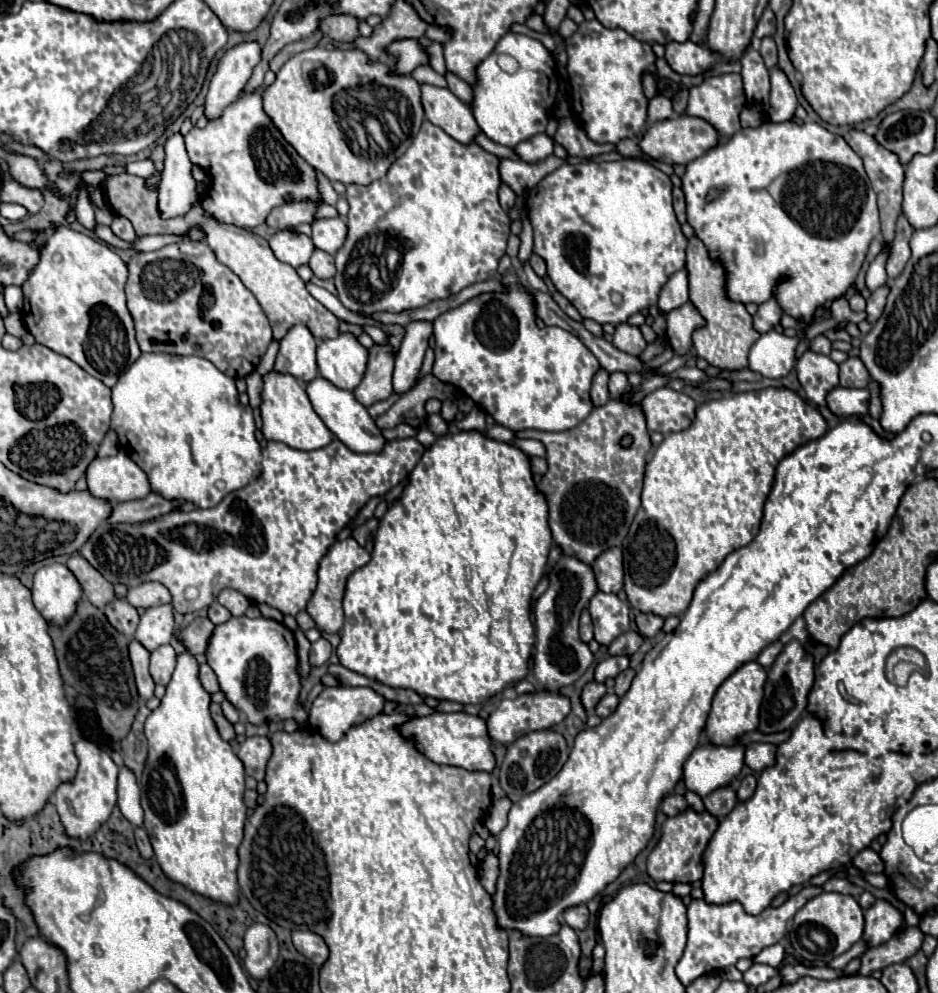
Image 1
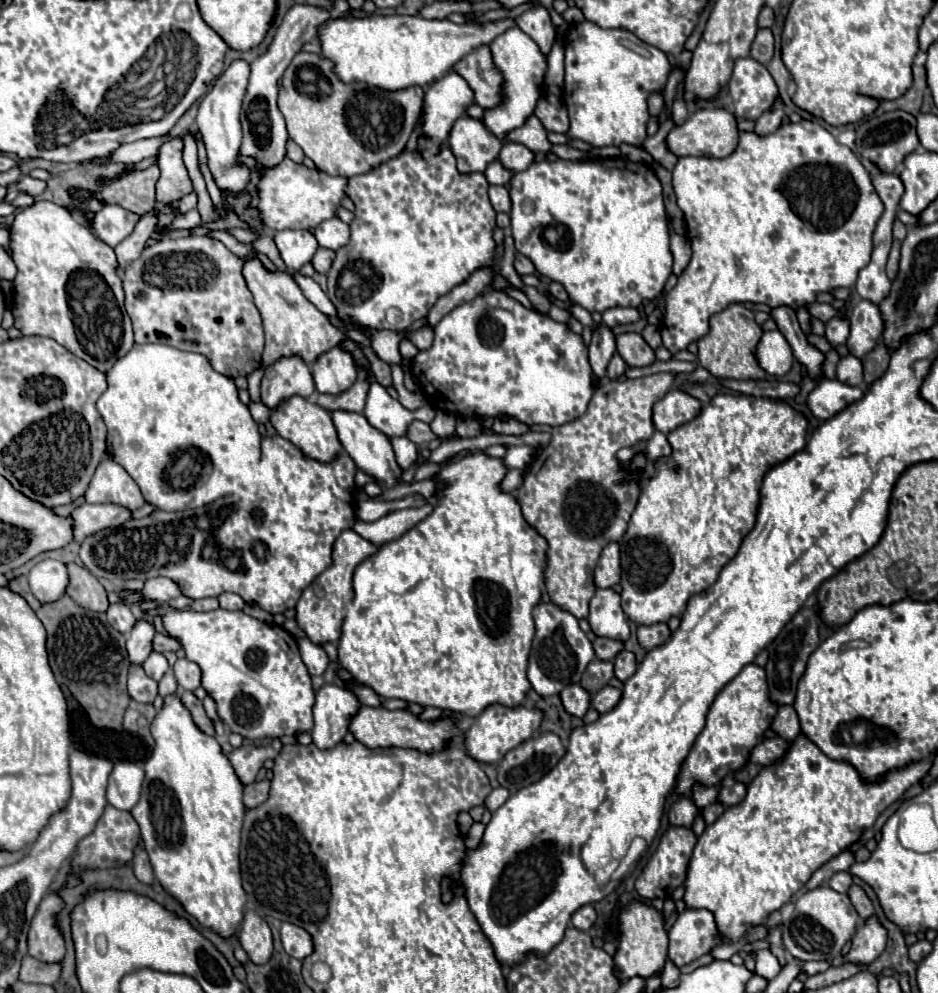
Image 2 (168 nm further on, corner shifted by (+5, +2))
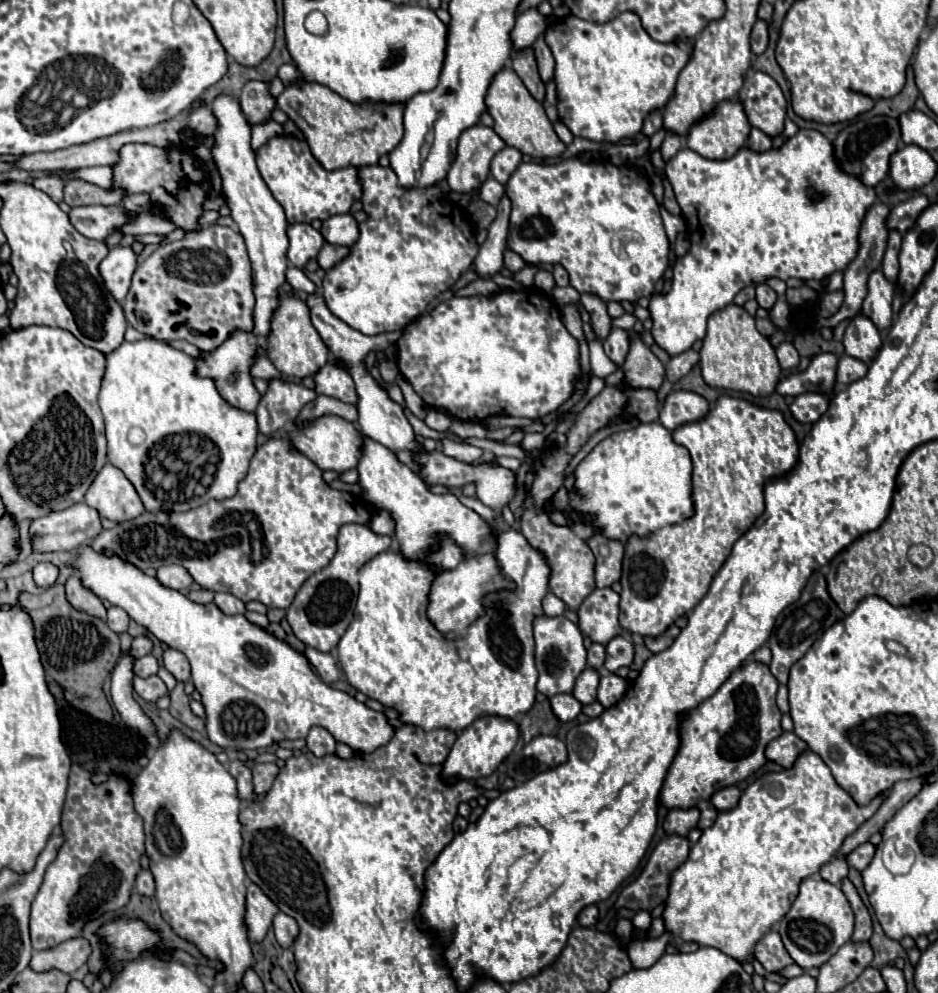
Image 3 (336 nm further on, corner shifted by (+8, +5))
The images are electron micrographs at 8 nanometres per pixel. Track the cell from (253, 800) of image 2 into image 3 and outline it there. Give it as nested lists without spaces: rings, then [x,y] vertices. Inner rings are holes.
[[[258,763],[258,765],[252,767],[254,787],[256,787],[256,793],[258,793],[258,795],[266,793],[266,791],[272,787],[278,771],[280,771],[280,769],[278,769],[276,763]]]

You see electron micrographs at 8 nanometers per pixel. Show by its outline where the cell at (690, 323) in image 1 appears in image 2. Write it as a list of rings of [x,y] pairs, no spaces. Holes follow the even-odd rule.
[[[801,120],[797,124],[783,124],[773,134],[767,136],[759,136],[755,132],[741,132],[737,148],[725,158],[709,158],[709,156],[679,158],[679,162],[673,168],[673,190],[677,196],[677,204],[683,210],[687,222],[687,236],[693,248],[689,266],[679,276],[677,286],[665,296],[665,318],[661,324],[661,338],[663,346],[673,354],[685,350],[691,342],[703,338],[709,332],[709,316],[721,312],[729,304],[755,302],[755,304],[767,304],[771,308],[775,308],[775,304],[787,304],[791,310],[797,312],[799,308],[807,308],[809,304],[813,304],[819,292],[833,292],[835,288],[851,288],[857,280],[859,270],[867,266],[867,260],[871,256],[871,236],[883,212],[883,202],[877,196],[873,184],[869,182],[869,172],[863,166],[863,162],[847,146],[841,146],[821,124],[811,120]]]

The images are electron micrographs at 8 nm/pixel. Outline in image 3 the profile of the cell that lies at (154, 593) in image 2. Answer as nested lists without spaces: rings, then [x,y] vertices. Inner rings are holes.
[[[166,565],[160,567],[156,577],[160,579],[162,585],[170,587],[170,589],[178,589],[178,591],[186,591],[192,587],[192,575],[188,573],[188,569],[184,569],[182,565]]]

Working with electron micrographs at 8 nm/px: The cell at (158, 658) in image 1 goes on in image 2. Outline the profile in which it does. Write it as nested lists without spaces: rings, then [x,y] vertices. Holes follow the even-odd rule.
[[[151,652],[149,658],[143,662],[145,674],[147,674],[149,678],[153,678],[153,680],[161,680],[163,674],[167,672],[167,668],[169,668],[167,658],[165,658],[163,654],[159,654],[159,652]]]

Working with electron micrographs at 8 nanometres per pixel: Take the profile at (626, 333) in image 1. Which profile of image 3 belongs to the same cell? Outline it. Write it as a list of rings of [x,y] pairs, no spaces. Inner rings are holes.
[[[632,337],[630,351],[622,365],[622,371],[626,385],[630,385],[632,389],[658,391],[664,381],[664,365],[638,337]]]

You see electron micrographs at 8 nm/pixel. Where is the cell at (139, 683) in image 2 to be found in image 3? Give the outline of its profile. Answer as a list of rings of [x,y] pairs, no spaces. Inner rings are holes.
[[[152,675],[152,677],[146,677],[146,679],[134,677],[134,691],[146,701],[156,701],[156,699],[168,695],[168,689],[158,675]]]

